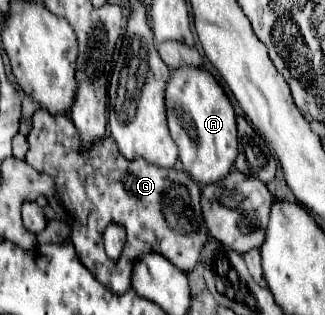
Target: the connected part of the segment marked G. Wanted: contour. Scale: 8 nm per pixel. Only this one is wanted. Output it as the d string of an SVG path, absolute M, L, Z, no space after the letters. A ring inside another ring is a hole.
M44 108L36 110L36 114L32 116L32 130L28 134L28 144L30 144L30 150L26 152L26 162L38 172L44 172L54 180L56 198L60 198L60 204L66 208L68 218L72 222L70 238L74 242L78 258L84 262L88 270L92 270L92 274L104 286L108 286L108 290L116 294L124 294L126 290L130 290L132 264L146 252L160 252L182 272L194 270L200 256L200 248L208 238L208 232L200 212L200 188L186 172L176 168L170 168L170 170L158 168L144 160L140 160L140 164L134 164L120 154L116 142L112 142L110 136L102 140L94 140L90 148L84 148L80 140L80 132L76 130L74 122L66 114L50 114ZM98 148L104 148L104 166L90 166L92 154ZM110 224L120 224L126 228L126 246L118 260L110 260L102 246L102 234Z

